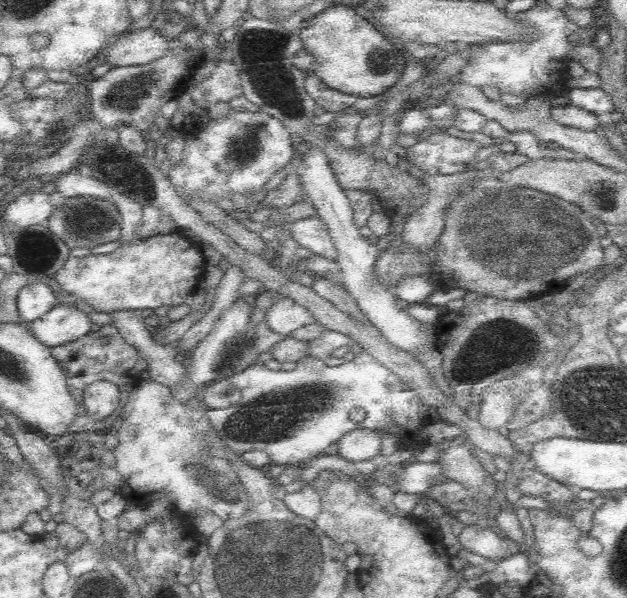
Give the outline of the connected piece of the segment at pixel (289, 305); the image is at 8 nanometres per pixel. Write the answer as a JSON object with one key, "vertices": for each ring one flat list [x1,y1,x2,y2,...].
{"vertices":[[274,295,274,302,264,312,263,320,269,330,285,336,290,336,295,329,312,322,317,322,315,315,312,315,305,307,298,305,296,301,279,295]]}

